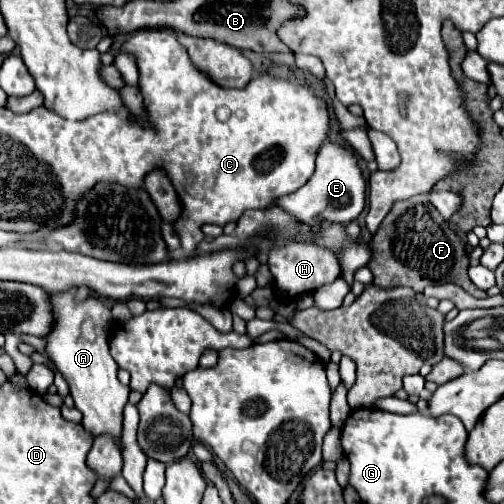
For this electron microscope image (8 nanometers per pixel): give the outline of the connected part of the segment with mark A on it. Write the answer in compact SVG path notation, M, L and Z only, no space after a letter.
M74 290L54 294L52 306L56 308L56 324L54 330L46 336L46 350L50 360L56 364L56 368L64 374L70 394L74 398L74 404L82 412L82 426L92 434L92 438L108 434L120 450L124 450L122 444L122 422L124 422L124 406L128 402L130 388L122 386L116 378L118 364L110 356L108 348L108 328L112 322L110 310L96 298L86 298L82 302L74 300Z

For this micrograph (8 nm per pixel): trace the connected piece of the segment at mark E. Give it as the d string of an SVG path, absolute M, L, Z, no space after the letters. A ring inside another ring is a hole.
M324 142L316 156L314 176L296 192L278 198L272 206L278 206L286 214L292 214L292 218L296 218L298 222L308 222L308 226L316 226L320 218L328 218L328 222L340 222L340 226L346 226L354 222L362 212L364 190L366 190L364 176L356 164L356 158L348 150L340 148L338 144Z

